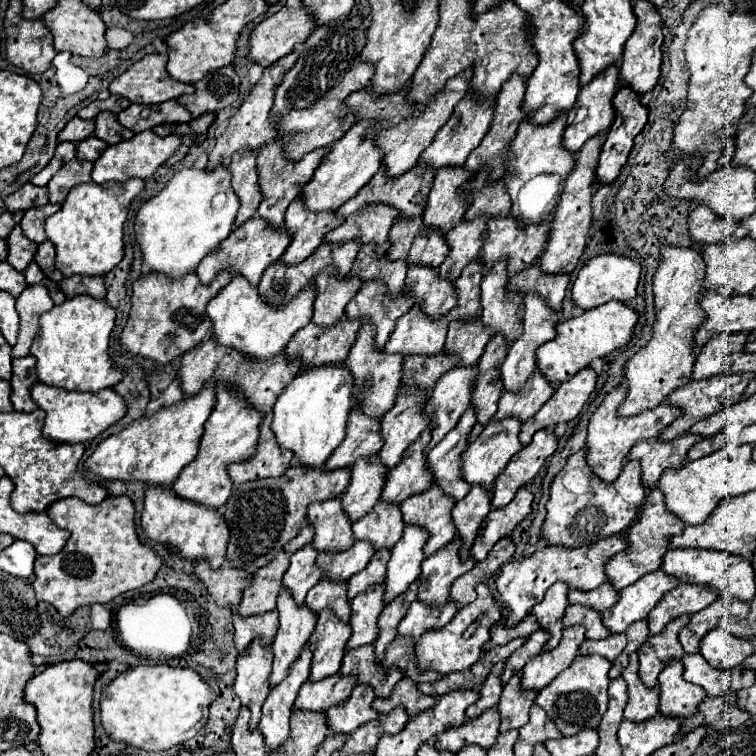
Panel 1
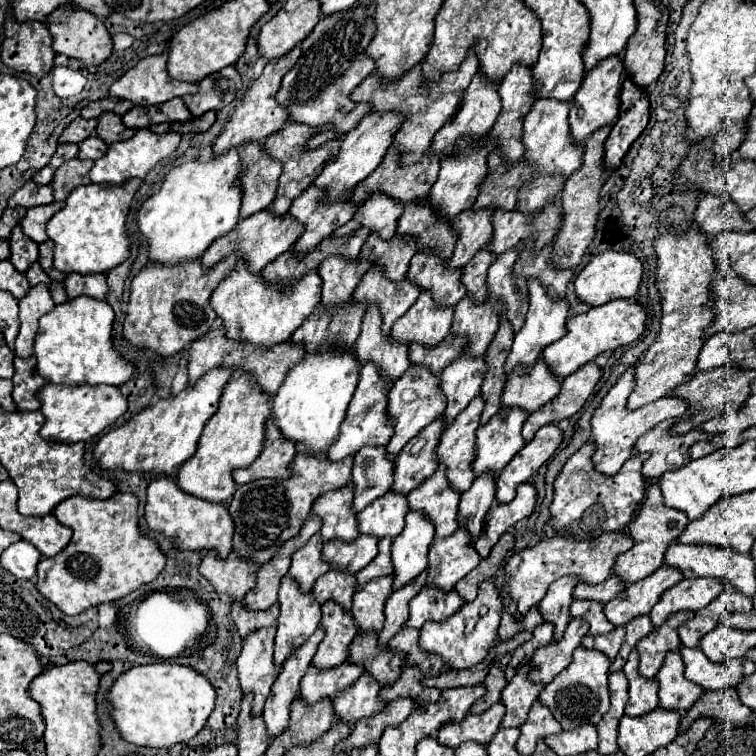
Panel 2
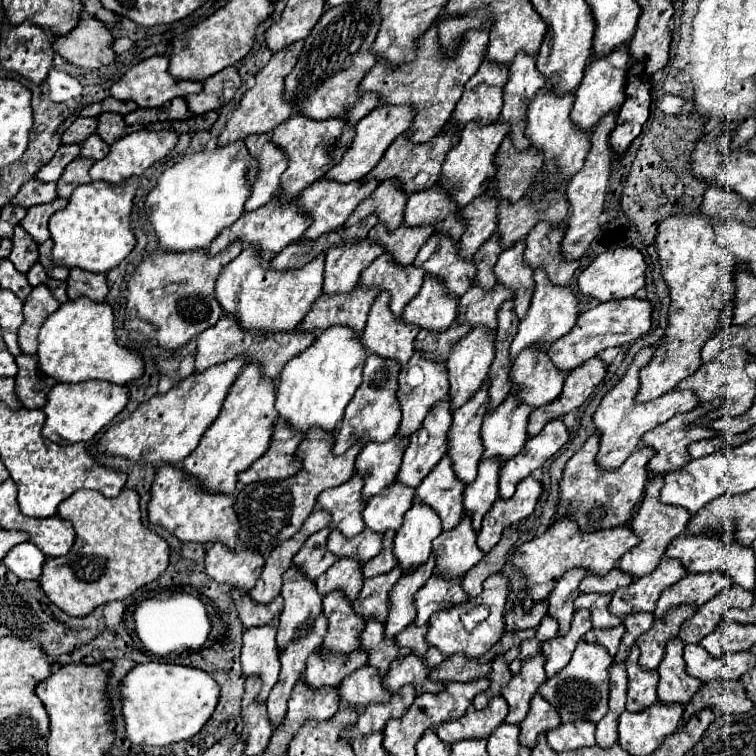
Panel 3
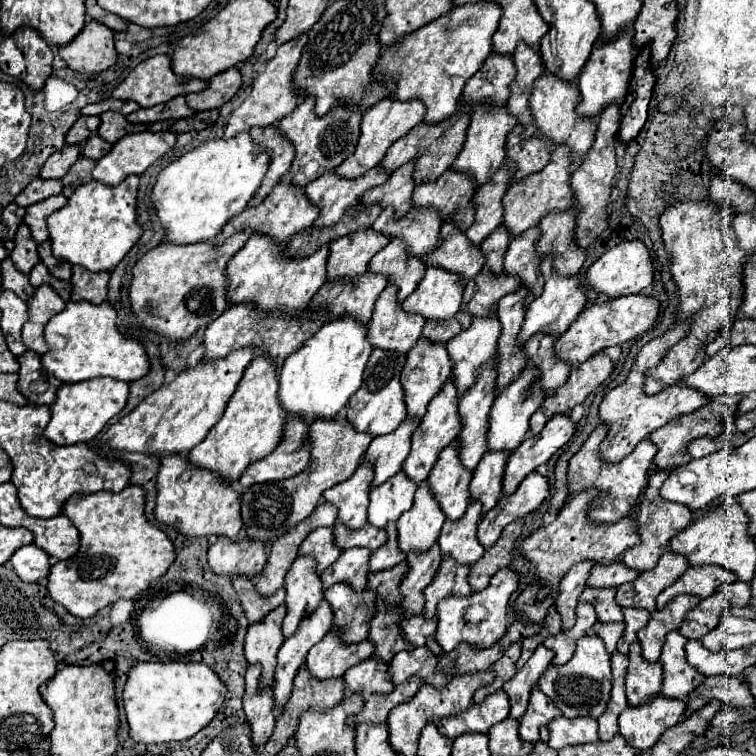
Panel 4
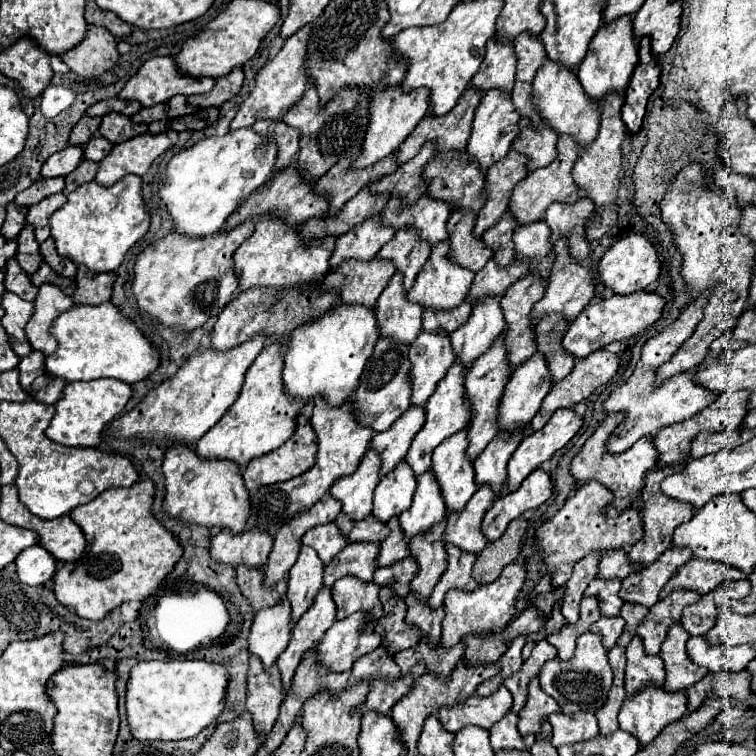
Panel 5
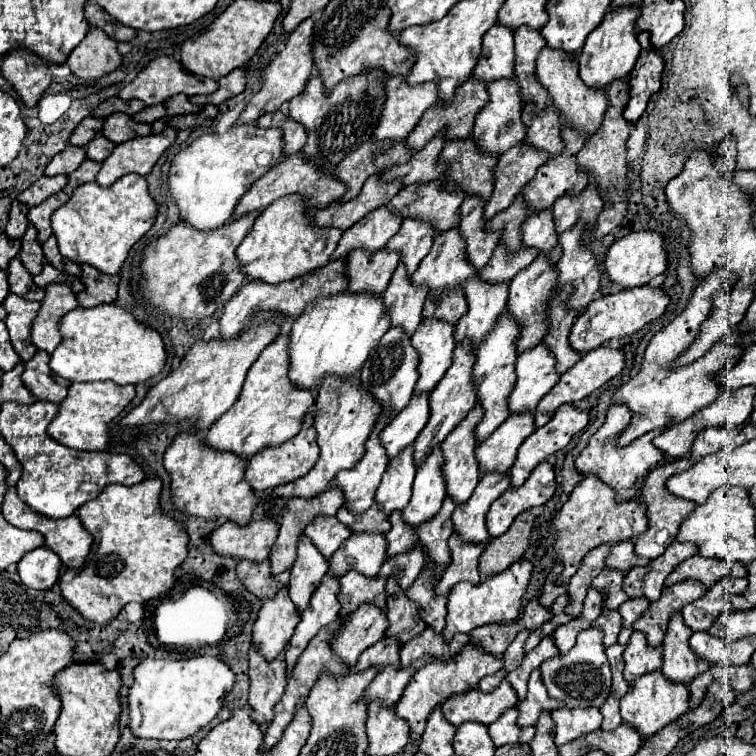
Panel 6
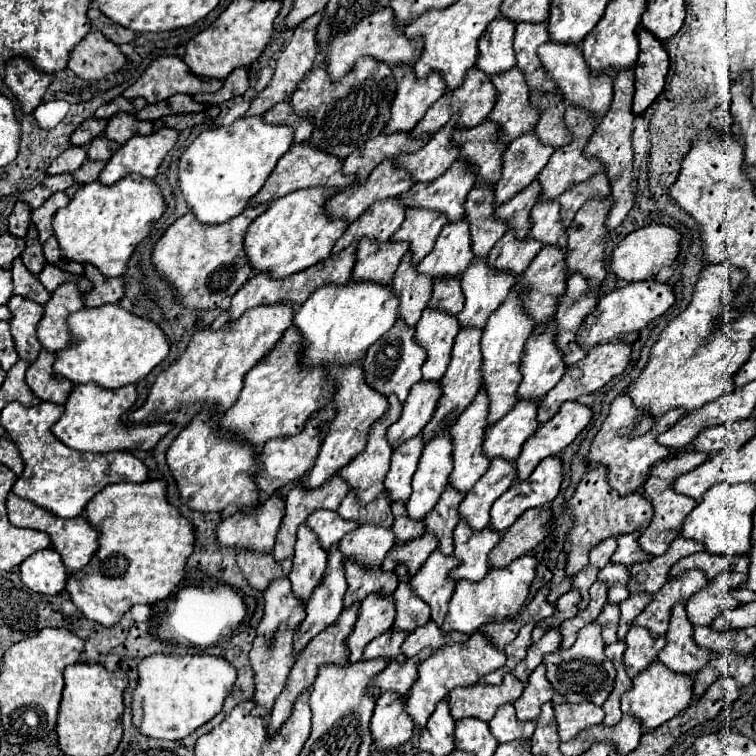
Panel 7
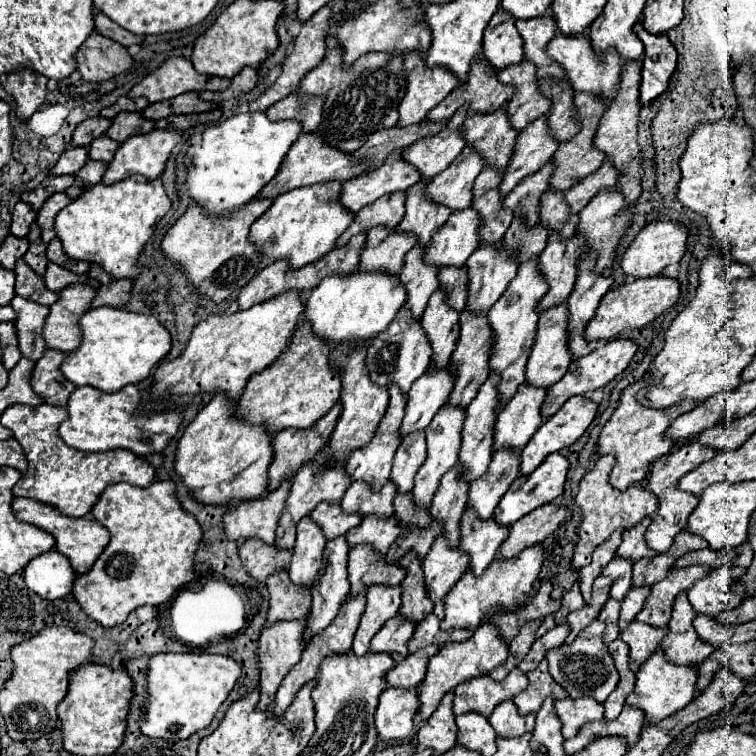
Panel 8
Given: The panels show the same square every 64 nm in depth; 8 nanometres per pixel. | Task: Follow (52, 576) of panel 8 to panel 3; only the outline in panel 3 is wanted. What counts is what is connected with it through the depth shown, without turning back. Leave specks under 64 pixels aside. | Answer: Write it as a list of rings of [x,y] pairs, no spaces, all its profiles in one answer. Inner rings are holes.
[[[32,542],[18,544],[4,558],[4,564],[22,580],[38,580],[42,576],[44,562],[46,562],[44,552],[38,550]]]

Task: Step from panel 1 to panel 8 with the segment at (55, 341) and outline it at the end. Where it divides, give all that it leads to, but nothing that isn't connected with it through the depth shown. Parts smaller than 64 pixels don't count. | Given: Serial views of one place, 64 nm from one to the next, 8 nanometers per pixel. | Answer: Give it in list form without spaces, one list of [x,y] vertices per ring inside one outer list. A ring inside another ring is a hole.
[[[92,308],[80,318],[84,332],[82,346],[68,354],[62,372],[76,386],[94,386],[102,392],[116,392],[126,384],[138,384],[170,352],[170,332],[146,314],[134,314],[124,308]]]

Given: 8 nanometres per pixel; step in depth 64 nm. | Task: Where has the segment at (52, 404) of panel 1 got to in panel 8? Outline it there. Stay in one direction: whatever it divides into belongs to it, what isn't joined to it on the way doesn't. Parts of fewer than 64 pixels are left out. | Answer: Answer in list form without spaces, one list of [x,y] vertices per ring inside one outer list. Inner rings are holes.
[[[128,384],[118,392],[104,394],[92,386],[78,386],[68,400],[68,420],[60,426],[62,440],[82,452],[104,452],[126,448],[138,456],[162,454],[176,436],[183,420],[184,408],[167,408],[162,412],[140,413],[140,392],[136,384]]]

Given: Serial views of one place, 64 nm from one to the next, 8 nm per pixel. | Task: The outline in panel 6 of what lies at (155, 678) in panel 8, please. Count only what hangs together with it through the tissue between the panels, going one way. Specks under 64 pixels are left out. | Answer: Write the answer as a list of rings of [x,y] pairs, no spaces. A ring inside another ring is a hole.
[[[196,656],[188,660],[174,658],[146,658],[134,670],[134,684],[128,694],[130,704],[130,728],[140,738],[160,738],[160,740],[184,740],[194,736],[204,728],[222,708],[222,700],[232,690],[236,676],[220,658]]]

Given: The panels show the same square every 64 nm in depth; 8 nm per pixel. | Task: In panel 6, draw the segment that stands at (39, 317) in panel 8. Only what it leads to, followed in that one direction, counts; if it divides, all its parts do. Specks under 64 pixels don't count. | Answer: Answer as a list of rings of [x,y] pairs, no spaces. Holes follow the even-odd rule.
[[[10,294],[2,306],[8,310],[6,326],[10,332],[12,346],[16,350],[16,354],[22,358],[22,362],[28,362],[38,350],[30,340],[30,328],[32,328],[34,318],[38,316],[40,302],[24,300],[16,294]]]

